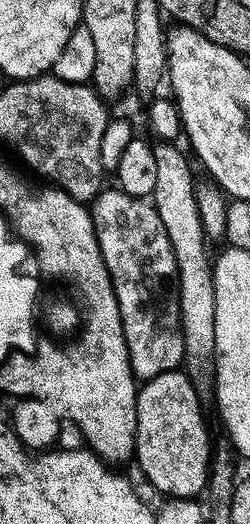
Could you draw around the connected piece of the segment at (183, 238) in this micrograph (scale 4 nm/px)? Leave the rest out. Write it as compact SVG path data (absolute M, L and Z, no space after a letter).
M159 141L153 145L156 156L156 188L152 201L160 220L164 223L176 256L178 273L178 310L181 312L181 330L184 336L183 369L196 388L199 398L208 400L214 394L214 355L215 348L215 288L213 263L208 258L208 239L203 232L199 208L196 205L195 185L187 158L169 141Z

